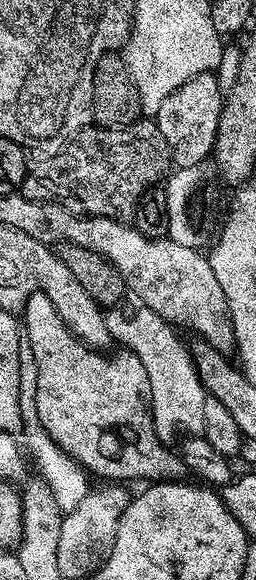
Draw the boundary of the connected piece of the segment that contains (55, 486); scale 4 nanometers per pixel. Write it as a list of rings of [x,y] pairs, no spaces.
[[[29,349],[22,354],[22,365],[23,368],[20,369],[22,399],[24,401],[22,403],[24,409],[22,426],[24,436],[26,435],[24,451],[32,464],[33,470],[34,467],[38,470],[37,476],[42,482],[46,483],[48,490],[51,491],[58,510],[65,513],[76,509],[76,505],[80,505],[80,501],[84,501],[88,490],[88,484],[86,484],[88,475],[71,455],[64,453],[64,449],[60,449],[60,445],[56,445],[56,441],[52,441],[52,437],[48,437],[44,425],[40,425],[40,417],[36,413],[36,365]]]

